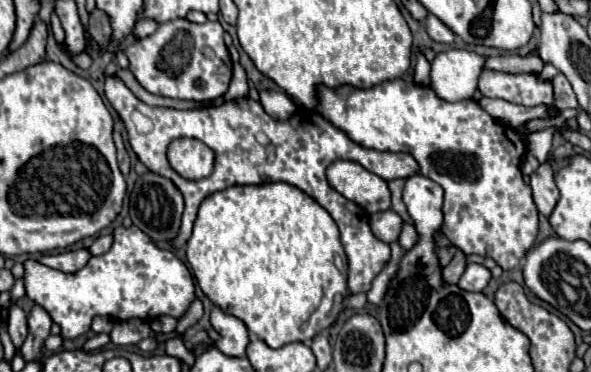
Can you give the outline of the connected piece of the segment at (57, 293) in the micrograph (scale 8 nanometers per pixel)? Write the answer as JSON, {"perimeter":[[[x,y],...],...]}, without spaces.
{"perimeter":[[[136,225],[116,227],[112,235],[114,243],[110,251],[100,257],[92,257],[88,265],[76,273],[62,273],[36,261],[24,263],[26,295],[50,313],[52,321],[62,327],[64,339],[74,339],[88,333],[96,315],[104,315],[114,321],[150,321],[158,315],[182,319],[194,301],[192,275],[172,251],[156,247],[156,243]]]}

